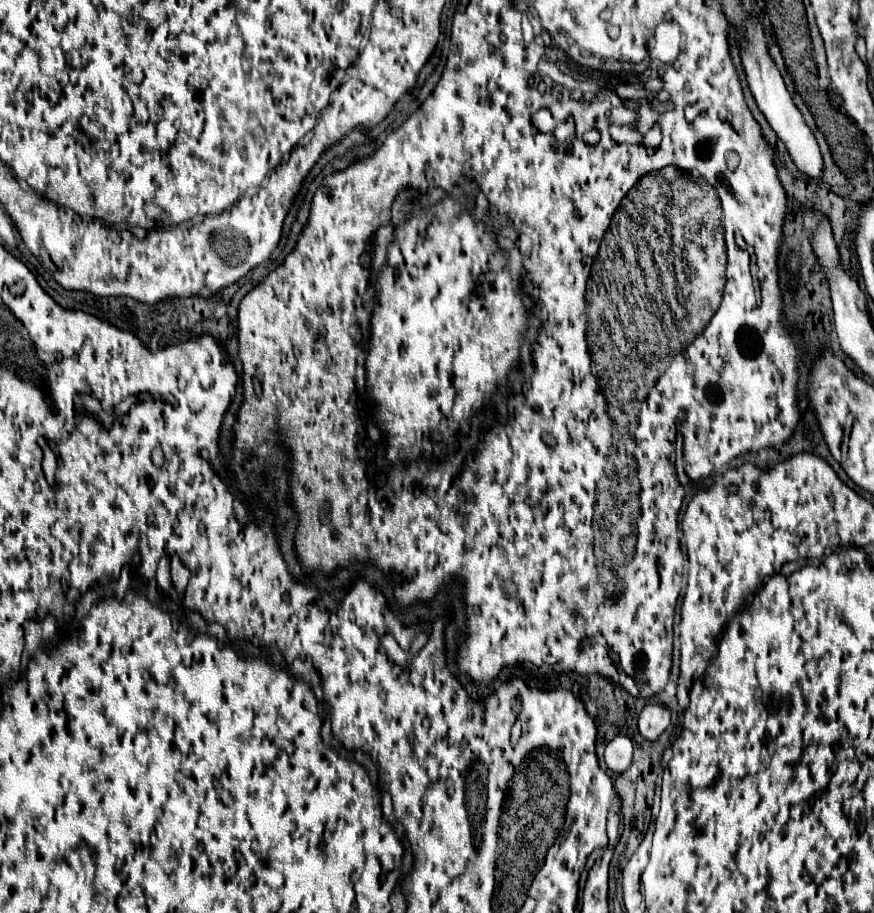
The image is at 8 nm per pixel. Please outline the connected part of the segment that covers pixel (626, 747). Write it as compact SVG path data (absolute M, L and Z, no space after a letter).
M617 734L605 746L605 762L613 772L625 770L631 764L631 756L633 756L633 742L625 734Z

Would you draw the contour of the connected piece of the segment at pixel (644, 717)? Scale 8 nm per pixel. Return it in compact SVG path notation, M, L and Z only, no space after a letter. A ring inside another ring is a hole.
M645 704L639 712L639 732L647 740L659 738L669 722L669 708L665 704Z

